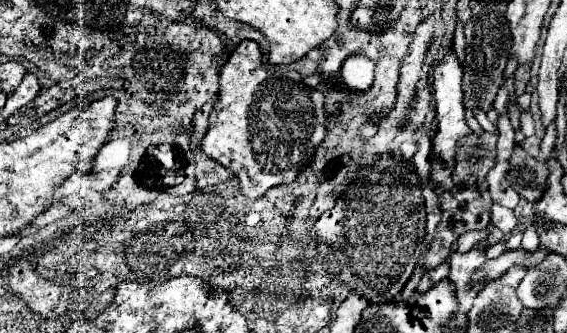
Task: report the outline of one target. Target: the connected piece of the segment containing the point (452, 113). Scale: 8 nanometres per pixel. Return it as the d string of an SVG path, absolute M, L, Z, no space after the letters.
M453 47L447 49L447 55L437 63L433 69L433 95L435 95L435 107L437 107L437 135L433 139L433 151L443 159L443 165L435 163L431 169L431 179L439 185L439 191L447 191L453 187L451 173L453 173L453 157L457 151L457 141L465 135L471 133L471 129L465 123L465 107L463 107L463 89L461 89L461 79L463 79L463 67L453 53Z

